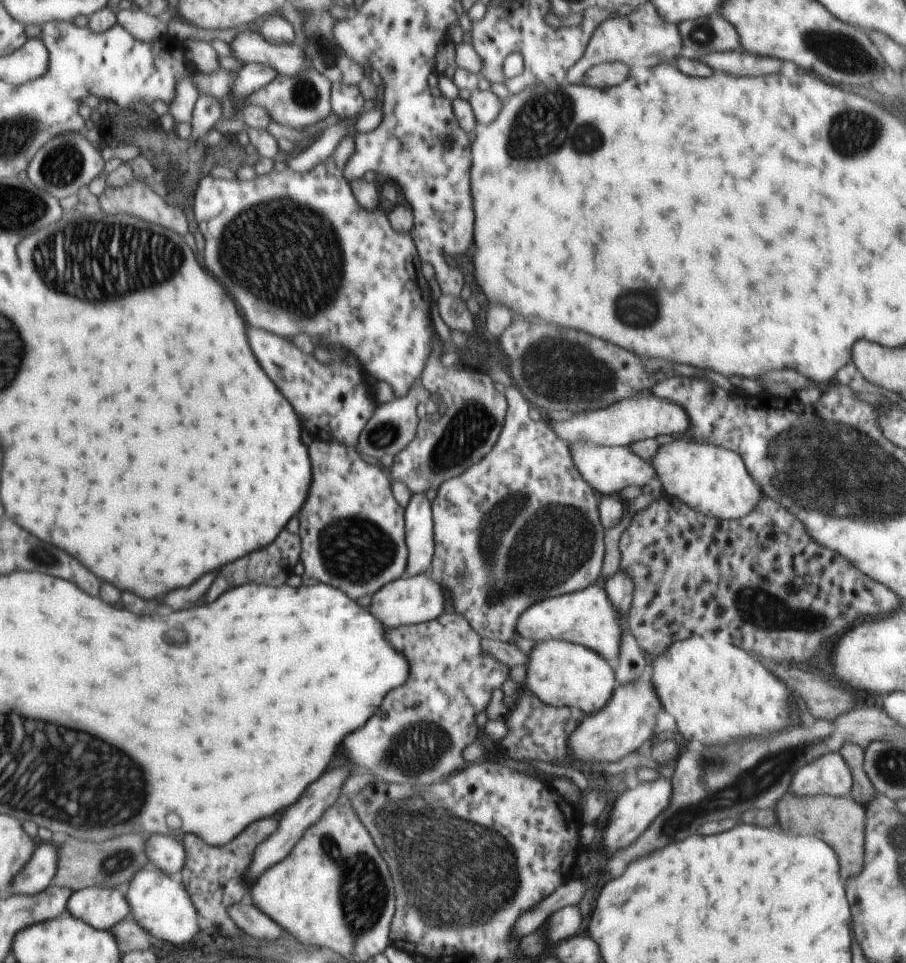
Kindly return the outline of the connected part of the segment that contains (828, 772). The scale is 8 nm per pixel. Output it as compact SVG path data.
M839 752L824 756L804 765L791 780L790 793L797 795L848 796L853 787L851 769Z

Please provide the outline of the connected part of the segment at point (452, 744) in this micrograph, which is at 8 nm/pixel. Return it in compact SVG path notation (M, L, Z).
M444 612L440 613L434 620L422 624L408 625L406 627L398 627L386 629L383 632L385 639L388 644L404 656L409 664L408 678L404 684L394 688L388 692L388 696L384 698L382 706L380 706L380 716L378 716L378 710L370 716L370 720L364 724L364 728L358 728L354 730L348 738L342 740L340 748L342 748L342 756L346 758L346 762L350 760L352 767L356 770L364 771L365 774L369 773L376 778L376 784L379 785L381 782L385 784L410 784L411 787L417 789L422 786L428 786L429 784L435 783L436 781L442 781L452 773L460 771L462 768L467 766L466 760L463 758L463 750L474 742L477 737L479 729L476 725L474 716L482 710L486 710L491 698L492 690L494 688L501 688L502 683L510 678L509 669L510 667L504 667L495 658L489 657L481 649L481 636L468 624L468 621L456 612Z

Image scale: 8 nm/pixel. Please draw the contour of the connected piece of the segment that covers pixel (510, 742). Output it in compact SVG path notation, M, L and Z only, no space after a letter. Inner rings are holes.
M521 688L517 693L515 707L504 717L508 732L505 734L506 754L515 760L554 760L569 759L567 745L570 733L577 727L570 707L555 707L542 702L530 691Z

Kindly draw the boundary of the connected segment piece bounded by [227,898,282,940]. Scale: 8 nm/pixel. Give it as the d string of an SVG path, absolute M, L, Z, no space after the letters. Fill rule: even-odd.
M247 898L232 905L228 910L232 920L246 934L254 938L264 938L264 940L276 940L282 934L282 928L276 922L272 922L266 915L261 913Z

